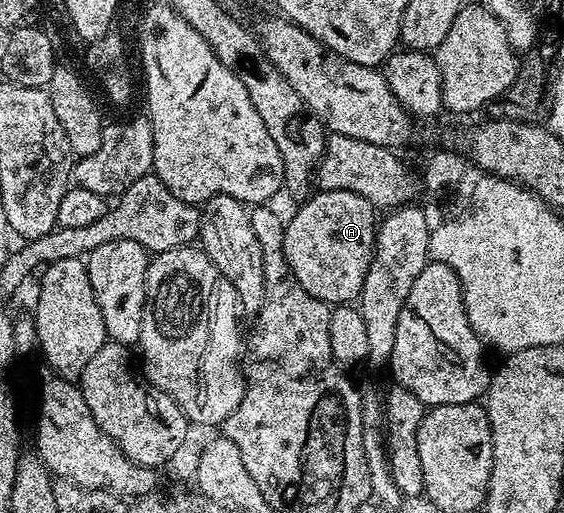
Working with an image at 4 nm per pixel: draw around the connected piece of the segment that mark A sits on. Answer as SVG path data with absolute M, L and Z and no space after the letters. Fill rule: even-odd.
M321 190L304 199L301 206L285 222L283 232L283 248L289 270L315 296L315 300L323 300L330 304L353 304L361 297L363 280L367 276L367 268L373 259L373 250L377 246L378 211L363 196L346 190Z

